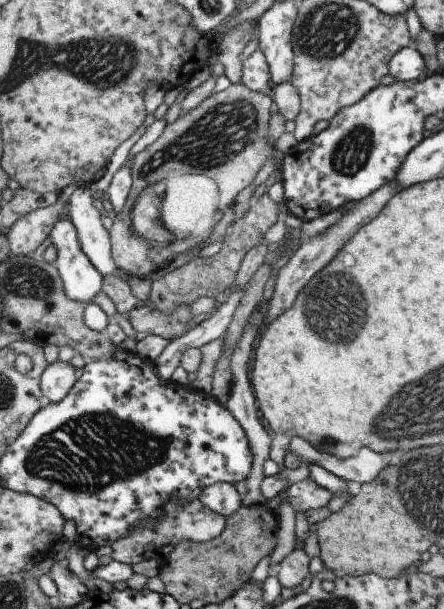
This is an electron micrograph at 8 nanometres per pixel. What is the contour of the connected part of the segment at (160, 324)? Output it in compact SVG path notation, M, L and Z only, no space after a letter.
M150 303L139 304L128 314L132 328L145 336L160 335L172 340L186 334L186 326L192 320L189 306L183 306L172 315L166 315Z

